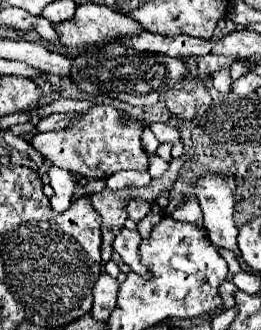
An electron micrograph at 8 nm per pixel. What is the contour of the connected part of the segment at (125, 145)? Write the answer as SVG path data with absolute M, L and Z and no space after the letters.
M94 105L70 129L38 133L30 143L56 167L74 171L86 179L106 179L116 171L130 171L130 169L146 171L148 157L140 141L142 125L140 123L124 125L118 113L120 111L114 109L112 105Z

